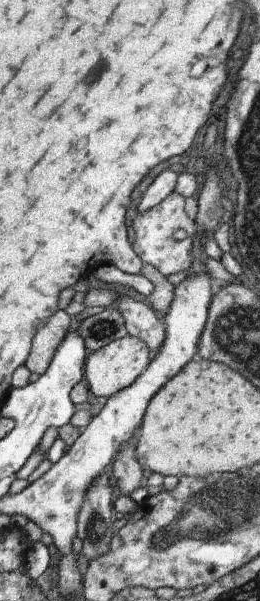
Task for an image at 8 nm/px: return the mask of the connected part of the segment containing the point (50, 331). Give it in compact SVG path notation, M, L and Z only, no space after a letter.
M60 309L44 324L42 330L38 330L38 334L32 340L30 358L26 362L30 372L36 372L40 375L46 372L53 359L54 351L70 330L72 323L72 316Z

